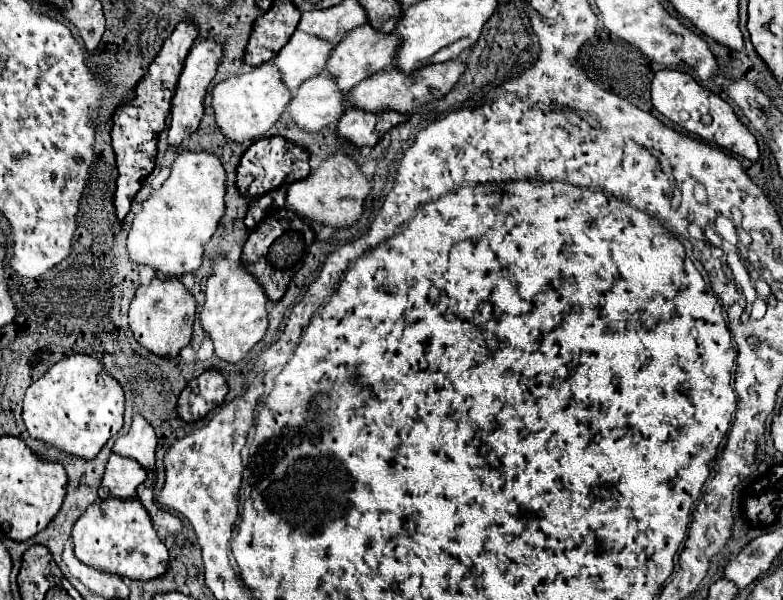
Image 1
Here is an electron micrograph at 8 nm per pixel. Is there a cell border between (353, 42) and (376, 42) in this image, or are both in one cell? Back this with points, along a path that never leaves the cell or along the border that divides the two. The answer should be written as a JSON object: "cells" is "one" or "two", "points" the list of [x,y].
{"cells":"one","points":[[364,37]]}

